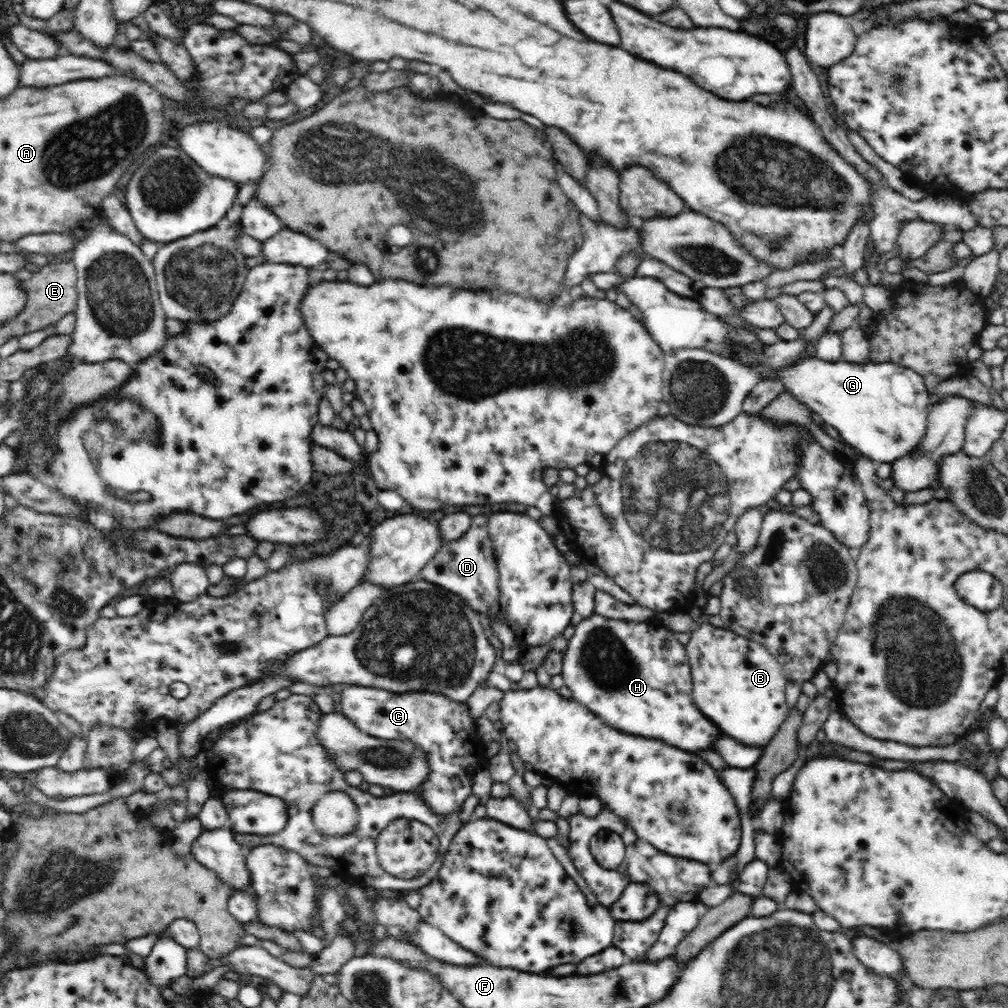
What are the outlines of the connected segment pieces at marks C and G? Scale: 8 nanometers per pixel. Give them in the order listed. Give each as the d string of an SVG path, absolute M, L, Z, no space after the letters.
M347 685L340 693L339 711L362 732L384 740L408 740L418 745L430 765L428 778L414 790L427 804L433 814L452 814L462 810L466 798L472 795L472 779L477 771L488 768L490 758L486 757L486 745L478 734L477 720L470 717L466 702L454 702L443 694L435 692L408 692L394 694L378 688Z
M811 357L804 361L798 360L780 371L768 372L764 378L782 382L786 393L792 394L799 402L806 404L806 407L823 423L830 424L838 430L846 444L876 464L891 464L909 453L914 453L914 448L922 442L926 434L930 393L926 389L923 376L894 362L868 362L856 365L842 360L828 363Z

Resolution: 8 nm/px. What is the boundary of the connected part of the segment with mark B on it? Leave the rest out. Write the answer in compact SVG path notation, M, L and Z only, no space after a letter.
M703 621L684 646L696 707L724 736L748 746L764 748L774 738L789 713L787 675L783 666L759 642Z

